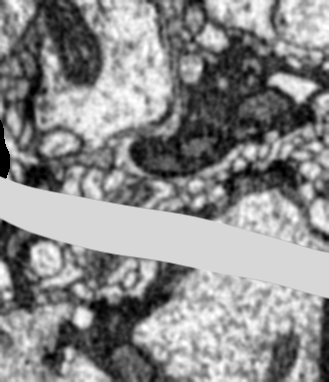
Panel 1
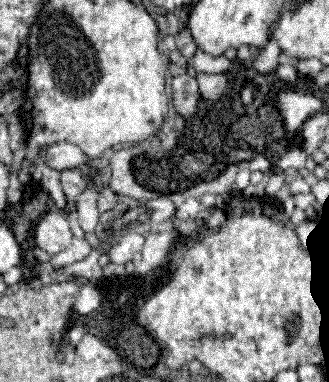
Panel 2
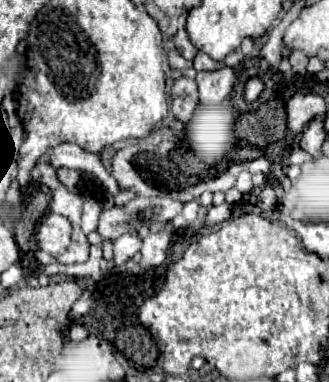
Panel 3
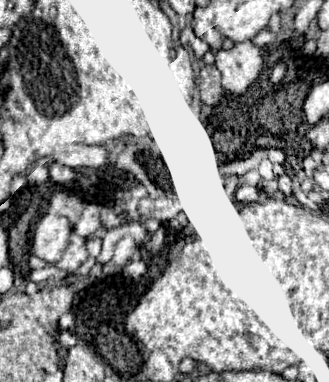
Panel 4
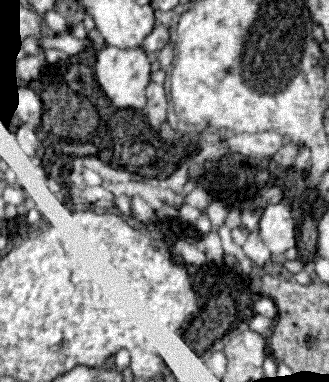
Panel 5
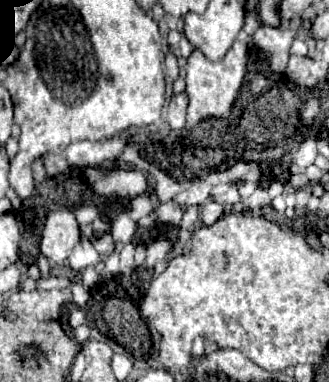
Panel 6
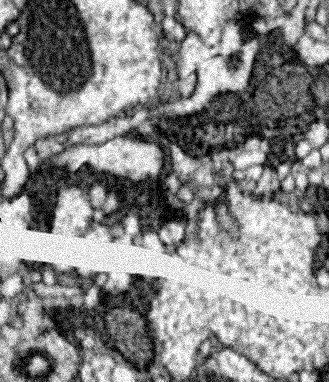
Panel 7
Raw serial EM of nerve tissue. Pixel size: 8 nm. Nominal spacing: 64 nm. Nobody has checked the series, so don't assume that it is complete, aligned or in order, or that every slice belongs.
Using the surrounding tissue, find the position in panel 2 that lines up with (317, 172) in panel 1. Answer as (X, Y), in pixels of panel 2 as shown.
(308, 202)

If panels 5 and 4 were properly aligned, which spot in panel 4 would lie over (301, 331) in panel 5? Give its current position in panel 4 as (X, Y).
(33, 347)

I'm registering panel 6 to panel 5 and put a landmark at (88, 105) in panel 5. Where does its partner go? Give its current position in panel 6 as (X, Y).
(248, 111)

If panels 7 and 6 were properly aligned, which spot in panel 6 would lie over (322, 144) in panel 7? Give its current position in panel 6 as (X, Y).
(310, 166)

